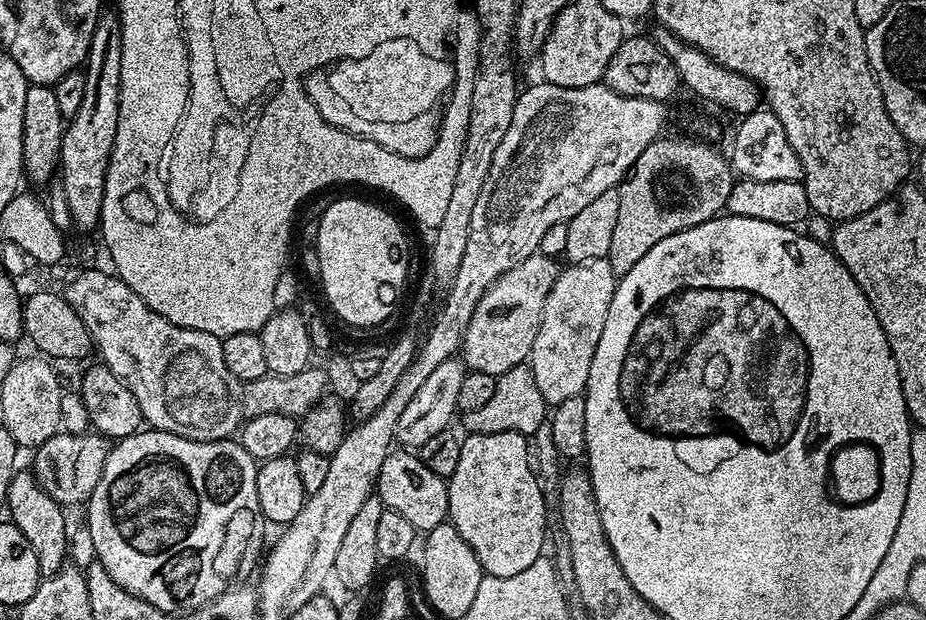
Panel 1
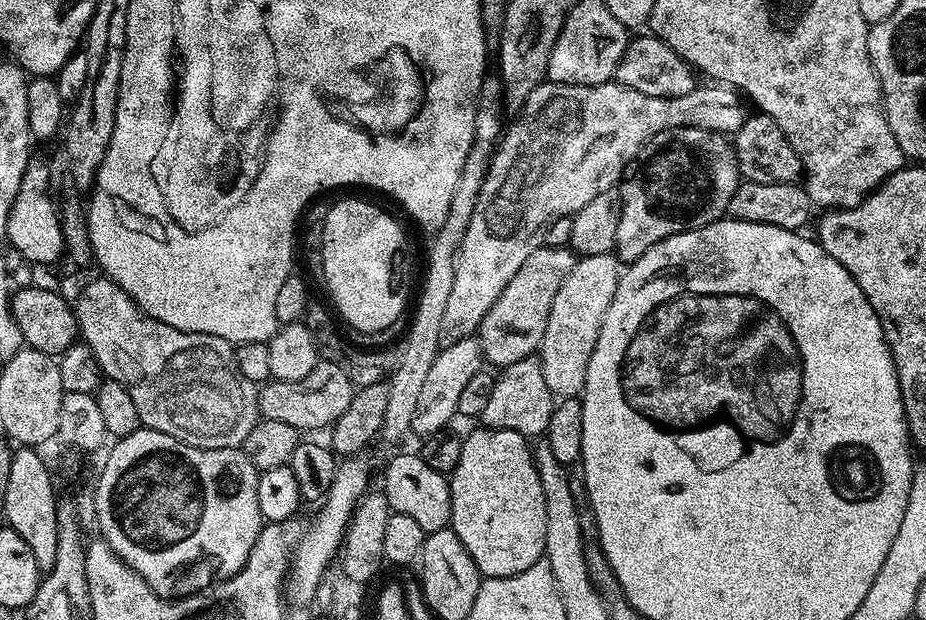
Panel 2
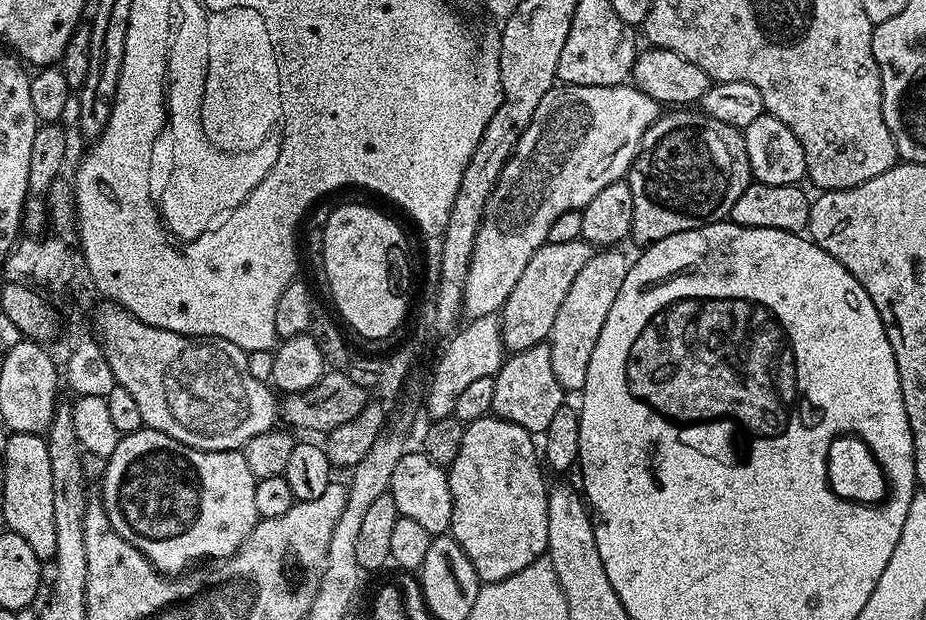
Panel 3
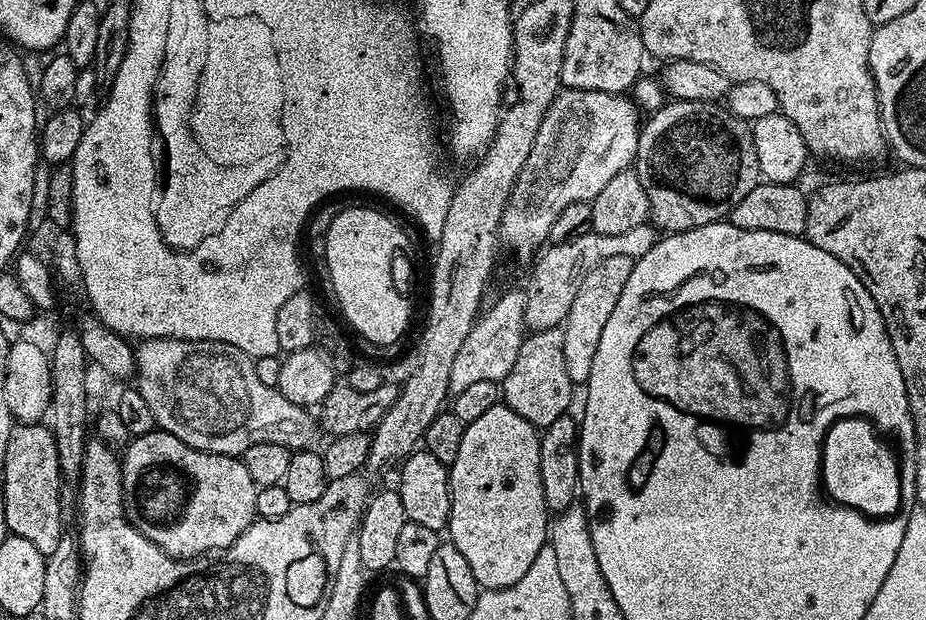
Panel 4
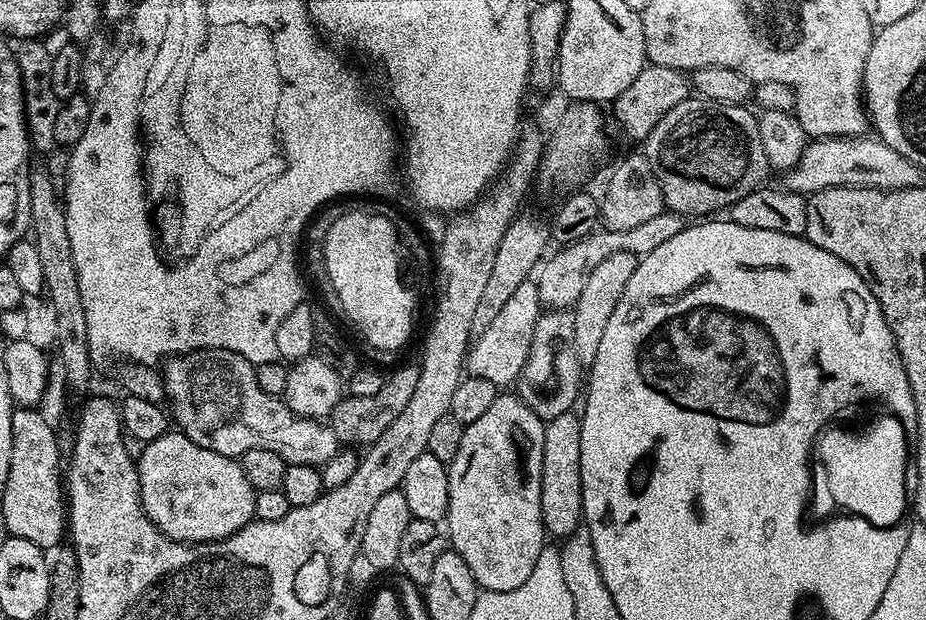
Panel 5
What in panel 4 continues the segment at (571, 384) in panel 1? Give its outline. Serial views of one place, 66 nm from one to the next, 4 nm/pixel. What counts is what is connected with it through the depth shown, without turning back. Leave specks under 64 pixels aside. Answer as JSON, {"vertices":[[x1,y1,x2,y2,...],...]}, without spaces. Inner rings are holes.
{"vertices":[[629,256,606,258,606,262,598,262,591,268,578,286,578,295,574,297,574,306,570,306,570,314,564,319,564,357,566,358,566,374,570,374,573,385,587,385,590,378,590,366,594,366,594,354,598,350,598,342,602,338,602,329,610,319,614,306,618,306,618,298,622,298,622,289,630,279,633,260]]}

